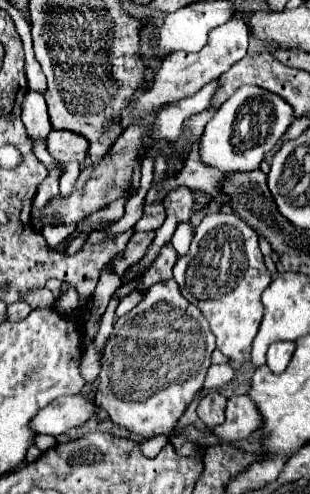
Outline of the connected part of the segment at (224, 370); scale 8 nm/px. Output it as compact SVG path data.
M224 363L224 365L212 365L208 369L208 375L206 375L206 381L202 385L202 391L210 391L210 389L220 389L222 385L226 385L228 381L232 381L234 377L234 369Z

